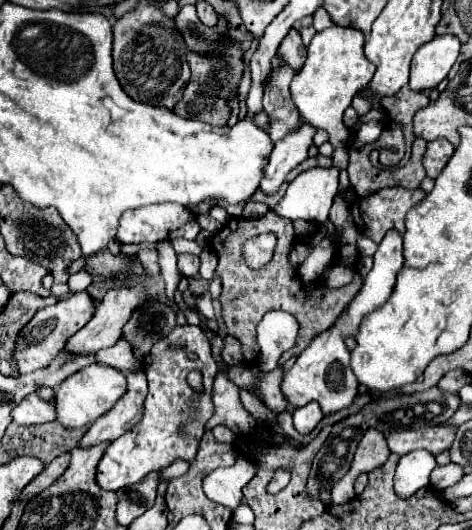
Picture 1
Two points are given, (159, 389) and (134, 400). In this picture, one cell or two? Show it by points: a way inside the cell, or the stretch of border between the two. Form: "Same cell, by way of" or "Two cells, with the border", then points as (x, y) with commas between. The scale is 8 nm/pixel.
Two cells, with the border (110, 442), (119, 439), (120, 435), (135, 427), (136, 423), (139, 423), (144, 416), (144, 403), (148, 396), (149, 387), (146, 372), (142, 367)

